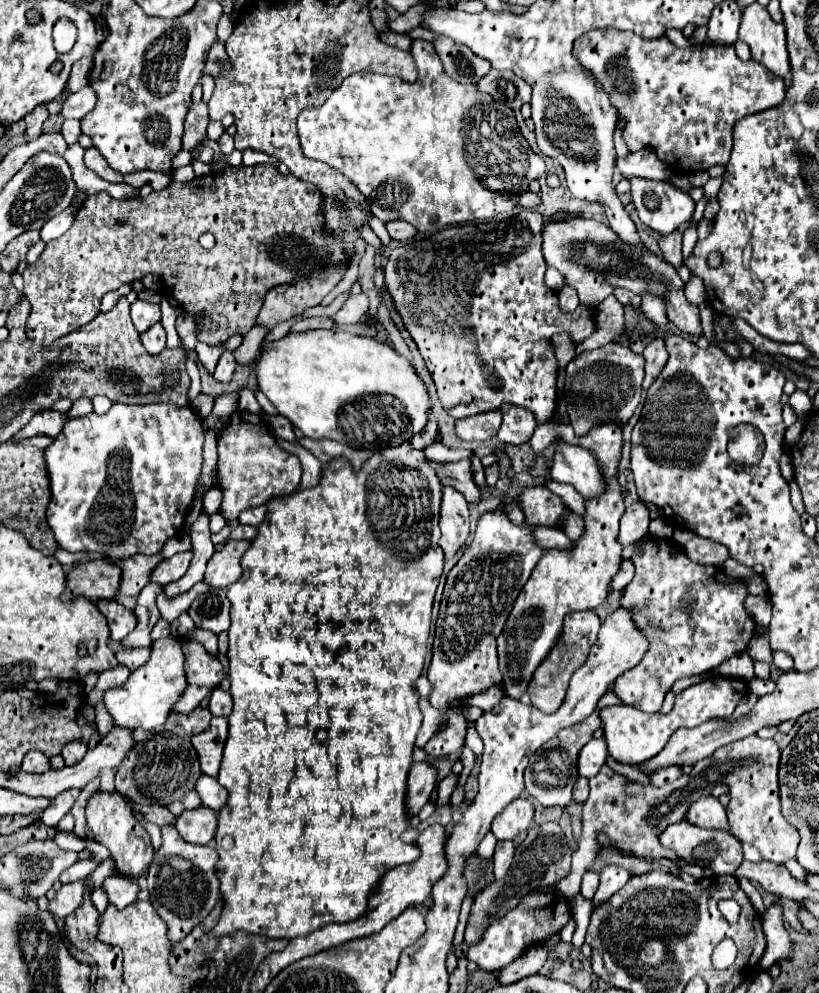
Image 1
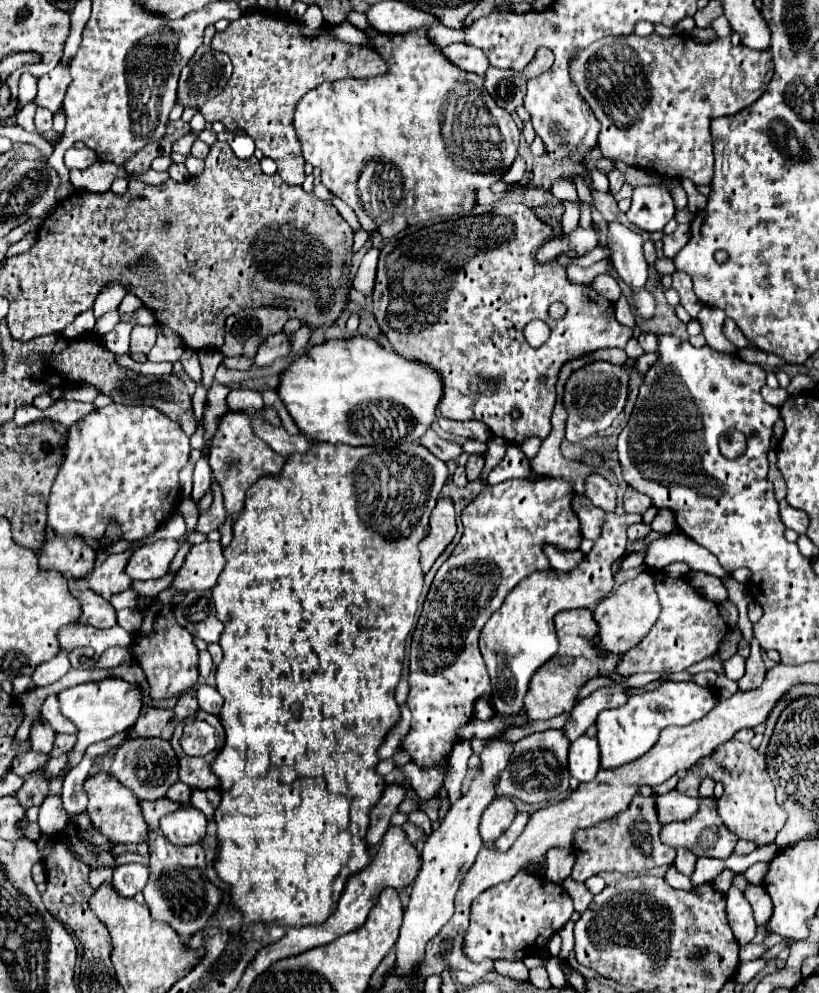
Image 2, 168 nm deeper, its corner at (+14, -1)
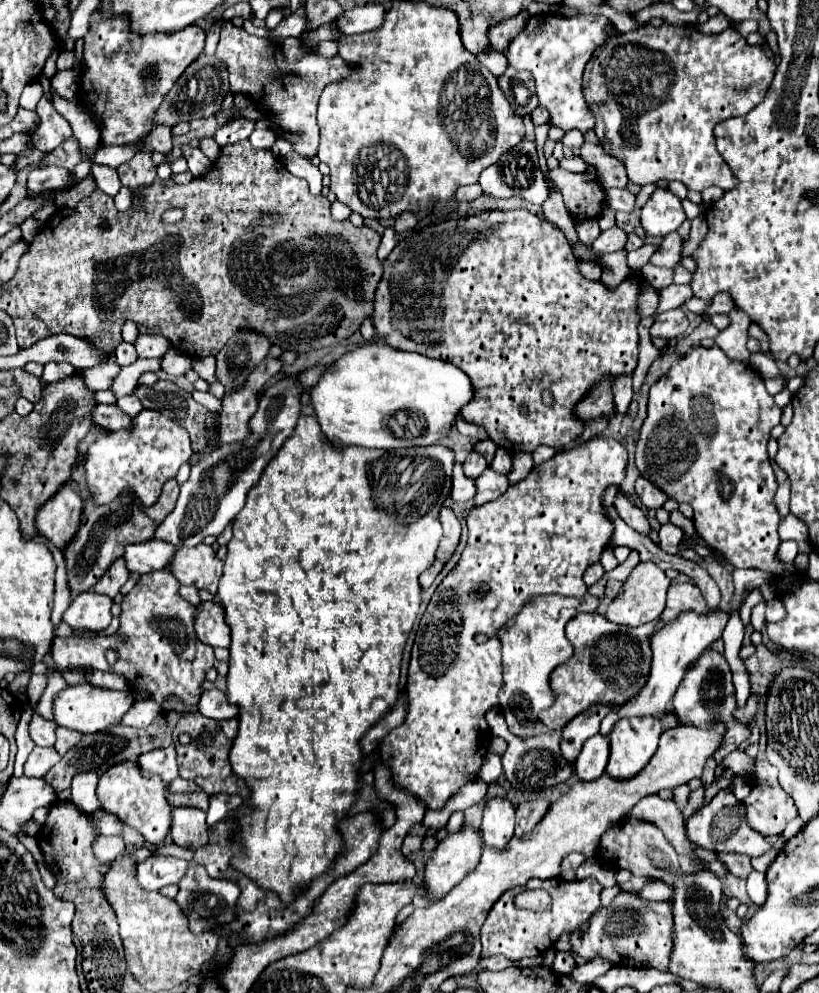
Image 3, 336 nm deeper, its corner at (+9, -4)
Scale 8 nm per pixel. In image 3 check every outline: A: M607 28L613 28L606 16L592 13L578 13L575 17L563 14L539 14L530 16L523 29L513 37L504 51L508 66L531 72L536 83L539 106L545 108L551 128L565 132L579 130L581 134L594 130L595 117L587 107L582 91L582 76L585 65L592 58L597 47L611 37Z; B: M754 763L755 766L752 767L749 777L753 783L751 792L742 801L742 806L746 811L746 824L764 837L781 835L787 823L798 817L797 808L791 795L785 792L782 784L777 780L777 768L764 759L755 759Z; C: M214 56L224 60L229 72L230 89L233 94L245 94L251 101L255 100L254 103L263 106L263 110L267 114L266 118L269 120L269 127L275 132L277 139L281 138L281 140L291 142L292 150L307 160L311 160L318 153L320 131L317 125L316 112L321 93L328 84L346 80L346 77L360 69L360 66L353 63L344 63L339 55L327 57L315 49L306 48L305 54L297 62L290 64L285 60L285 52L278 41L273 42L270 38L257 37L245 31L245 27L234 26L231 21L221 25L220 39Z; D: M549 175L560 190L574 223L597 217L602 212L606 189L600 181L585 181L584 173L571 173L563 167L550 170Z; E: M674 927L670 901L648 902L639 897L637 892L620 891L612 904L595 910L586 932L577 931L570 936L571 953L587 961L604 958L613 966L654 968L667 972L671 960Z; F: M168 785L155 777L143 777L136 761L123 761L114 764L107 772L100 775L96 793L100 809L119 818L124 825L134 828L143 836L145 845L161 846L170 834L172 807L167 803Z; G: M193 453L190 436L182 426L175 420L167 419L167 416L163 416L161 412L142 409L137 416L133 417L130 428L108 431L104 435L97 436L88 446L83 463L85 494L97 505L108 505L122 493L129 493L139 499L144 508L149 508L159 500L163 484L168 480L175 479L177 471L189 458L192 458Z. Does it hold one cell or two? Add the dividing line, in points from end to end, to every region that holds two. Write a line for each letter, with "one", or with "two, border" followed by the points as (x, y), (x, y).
A: one
B: one
C: one
D: one
E: one
F: one
G: one

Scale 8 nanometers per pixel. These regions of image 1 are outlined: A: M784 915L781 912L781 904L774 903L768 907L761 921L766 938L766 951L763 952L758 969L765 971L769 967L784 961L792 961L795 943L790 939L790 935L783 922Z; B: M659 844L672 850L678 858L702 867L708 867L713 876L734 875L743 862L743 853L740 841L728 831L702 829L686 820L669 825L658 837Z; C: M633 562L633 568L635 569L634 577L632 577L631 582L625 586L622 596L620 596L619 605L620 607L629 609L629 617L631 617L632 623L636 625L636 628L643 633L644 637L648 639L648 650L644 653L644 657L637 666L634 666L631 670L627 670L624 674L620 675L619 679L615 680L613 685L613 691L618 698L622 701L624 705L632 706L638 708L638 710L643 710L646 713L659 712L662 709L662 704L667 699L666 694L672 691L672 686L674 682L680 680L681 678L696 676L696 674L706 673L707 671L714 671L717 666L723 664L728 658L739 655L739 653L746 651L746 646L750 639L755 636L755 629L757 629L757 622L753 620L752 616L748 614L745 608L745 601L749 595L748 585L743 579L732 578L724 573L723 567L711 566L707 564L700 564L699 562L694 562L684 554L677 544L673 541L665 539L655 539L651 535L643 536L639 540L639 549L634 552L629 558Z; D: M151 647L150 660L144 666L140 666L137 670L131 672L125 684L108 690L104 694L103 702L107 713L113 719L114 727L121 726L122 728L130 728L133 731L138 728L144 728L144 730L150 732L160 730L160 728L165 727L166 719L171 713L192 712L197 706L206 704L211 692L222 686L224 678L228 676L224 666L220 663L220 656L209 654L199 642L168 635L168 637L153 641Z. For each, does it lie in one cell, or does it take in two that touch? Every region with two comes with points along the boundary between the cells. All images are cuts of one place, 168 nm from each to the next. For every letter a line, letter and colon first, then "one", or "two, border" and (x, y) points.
A: one
B: one
C: one
D: two, border (181, 639), (187, 685), (172, 708), (173, 711)

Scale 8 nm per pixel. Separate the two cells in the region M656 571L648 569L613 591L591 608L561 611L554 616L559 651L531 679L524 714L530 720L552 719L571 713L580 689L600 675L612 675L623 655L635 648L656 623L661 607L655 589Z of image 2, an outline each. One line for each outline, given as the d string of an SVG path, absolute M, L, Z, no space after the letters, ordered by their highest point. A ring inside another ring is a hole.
M651 569L639 573L634 579L613 588L613 591L592 609L594 620L599 627L595 644L600 648L602 655L605 652L613 652L623 656L635 648L635 645L638 645L638 642L650 632L650 628L656 623L661 611L655 589L656 576L656 571Z
M591 608L561 611L554 616L554 624L559 639L559 651L531 679L529 693L524 701L524 714L530 720L548 720L563 713L571 713L580 689L595 677L614 674L623 658L613 652L601 654L600 648L595 644L599 627Z

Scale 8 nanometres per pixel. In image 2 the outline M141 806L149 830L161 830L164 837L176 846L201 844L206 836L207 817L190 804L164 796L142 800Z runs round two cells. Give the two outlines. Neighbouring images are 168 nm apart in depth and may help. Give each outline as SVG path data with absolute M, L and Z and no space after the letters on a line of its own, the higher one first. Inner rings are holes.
M168 796L159 797L156 800L142 800L143 815L149 830L156 831L159 828L159 821L169 813L175 813L177 809L182 809L185 804L172 801Z
M185 804L175 813L169 813L159 821L159 830L176 846L201 844L206 836L207 817L199 809Z

